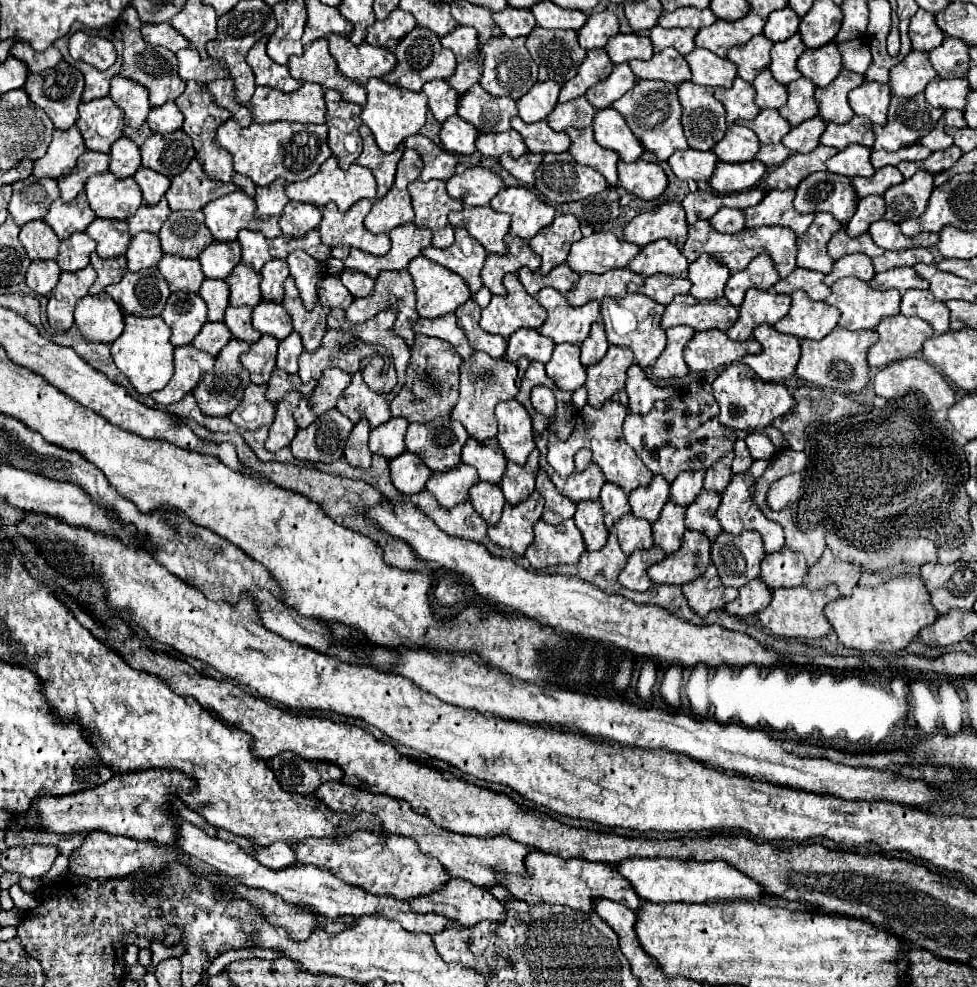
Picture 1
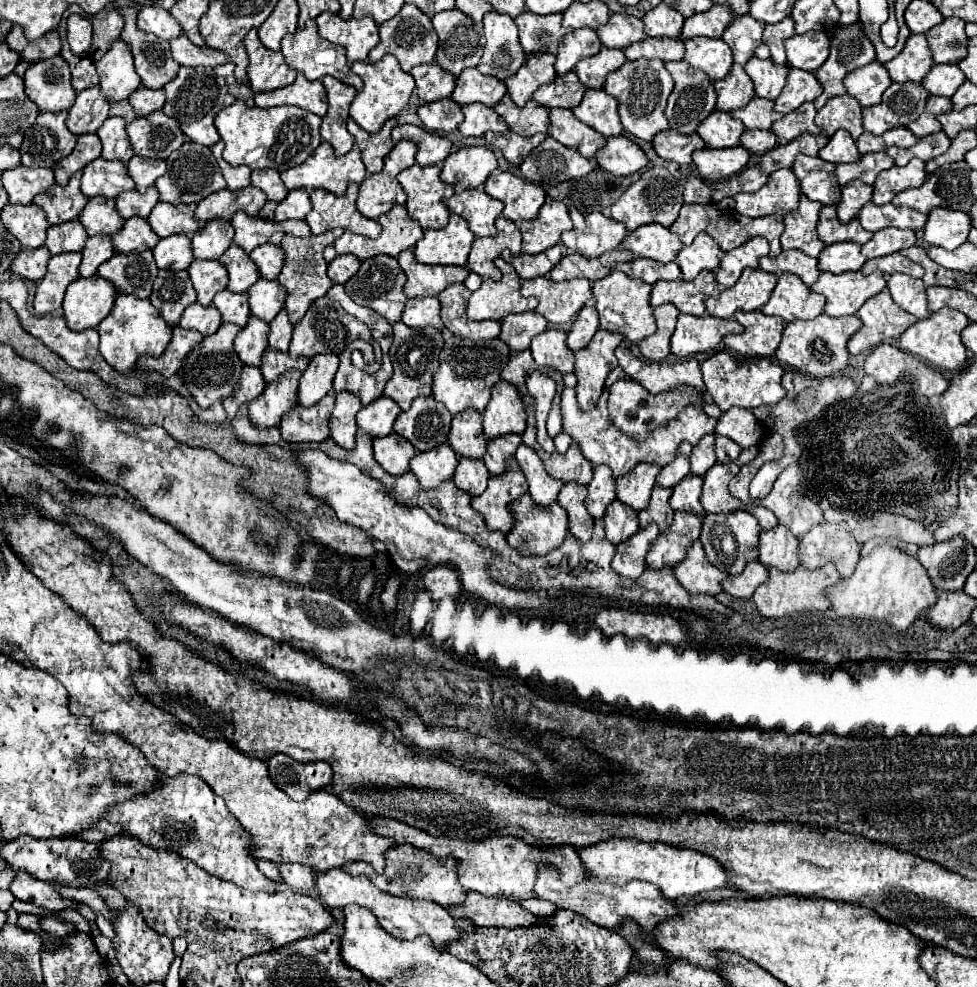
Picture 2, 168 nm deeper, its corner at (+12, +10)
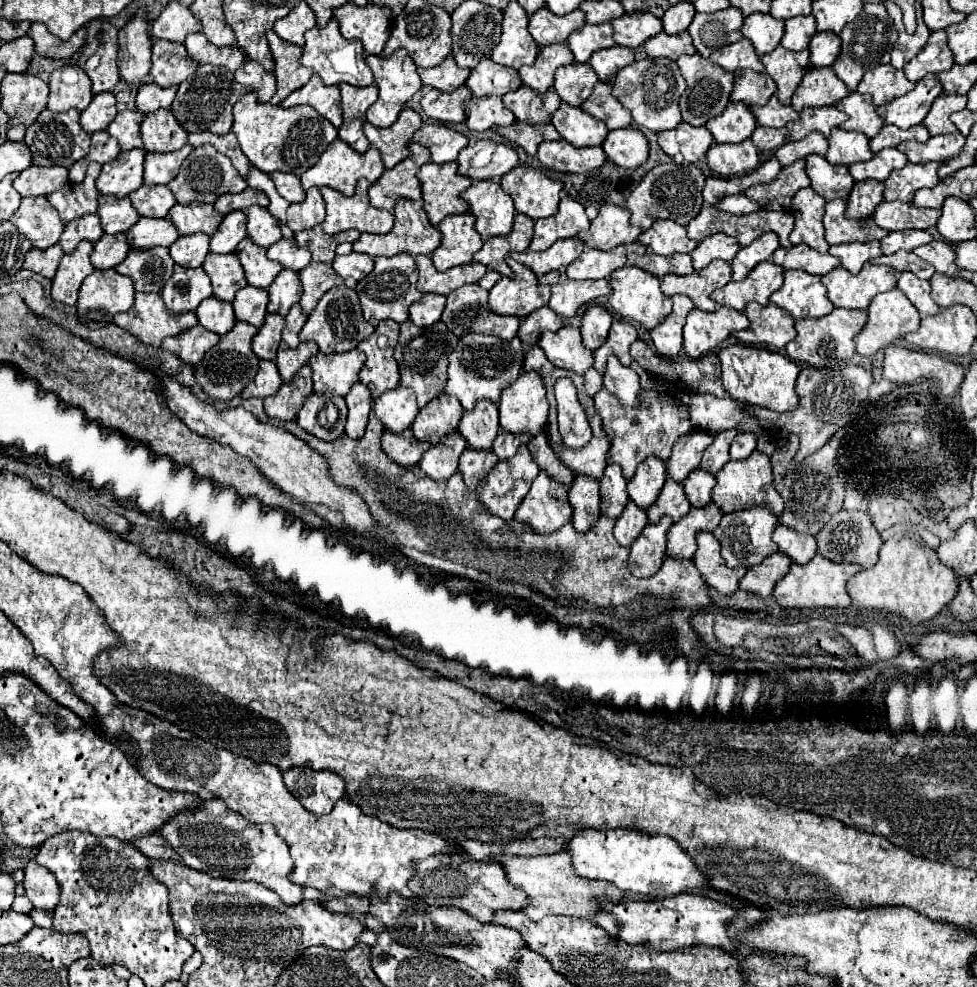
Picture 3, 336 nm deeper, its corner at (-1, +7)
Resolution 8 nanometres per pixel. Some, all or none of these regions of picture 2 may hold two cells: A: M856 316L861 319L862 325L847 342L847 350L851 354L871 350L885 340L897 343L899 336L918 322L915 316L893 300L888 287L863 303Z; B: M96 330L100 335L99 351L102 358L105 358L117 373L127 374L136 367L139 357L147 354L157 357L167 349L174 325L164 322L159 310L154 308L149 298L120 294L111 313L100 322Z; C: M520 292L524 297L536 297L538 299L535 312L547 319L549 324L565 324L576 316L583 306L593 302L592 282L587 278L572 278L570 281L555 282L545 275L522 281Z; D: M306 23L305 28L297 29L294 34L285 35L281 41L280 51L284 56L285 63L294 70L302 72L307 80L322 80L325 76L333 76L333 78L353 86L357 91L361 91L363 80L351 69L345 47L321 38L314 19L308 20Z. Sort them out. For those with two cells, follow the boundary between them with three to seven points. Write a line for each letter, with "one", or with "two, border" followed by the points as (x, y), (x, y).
A: one
B: one
C: one
D: one

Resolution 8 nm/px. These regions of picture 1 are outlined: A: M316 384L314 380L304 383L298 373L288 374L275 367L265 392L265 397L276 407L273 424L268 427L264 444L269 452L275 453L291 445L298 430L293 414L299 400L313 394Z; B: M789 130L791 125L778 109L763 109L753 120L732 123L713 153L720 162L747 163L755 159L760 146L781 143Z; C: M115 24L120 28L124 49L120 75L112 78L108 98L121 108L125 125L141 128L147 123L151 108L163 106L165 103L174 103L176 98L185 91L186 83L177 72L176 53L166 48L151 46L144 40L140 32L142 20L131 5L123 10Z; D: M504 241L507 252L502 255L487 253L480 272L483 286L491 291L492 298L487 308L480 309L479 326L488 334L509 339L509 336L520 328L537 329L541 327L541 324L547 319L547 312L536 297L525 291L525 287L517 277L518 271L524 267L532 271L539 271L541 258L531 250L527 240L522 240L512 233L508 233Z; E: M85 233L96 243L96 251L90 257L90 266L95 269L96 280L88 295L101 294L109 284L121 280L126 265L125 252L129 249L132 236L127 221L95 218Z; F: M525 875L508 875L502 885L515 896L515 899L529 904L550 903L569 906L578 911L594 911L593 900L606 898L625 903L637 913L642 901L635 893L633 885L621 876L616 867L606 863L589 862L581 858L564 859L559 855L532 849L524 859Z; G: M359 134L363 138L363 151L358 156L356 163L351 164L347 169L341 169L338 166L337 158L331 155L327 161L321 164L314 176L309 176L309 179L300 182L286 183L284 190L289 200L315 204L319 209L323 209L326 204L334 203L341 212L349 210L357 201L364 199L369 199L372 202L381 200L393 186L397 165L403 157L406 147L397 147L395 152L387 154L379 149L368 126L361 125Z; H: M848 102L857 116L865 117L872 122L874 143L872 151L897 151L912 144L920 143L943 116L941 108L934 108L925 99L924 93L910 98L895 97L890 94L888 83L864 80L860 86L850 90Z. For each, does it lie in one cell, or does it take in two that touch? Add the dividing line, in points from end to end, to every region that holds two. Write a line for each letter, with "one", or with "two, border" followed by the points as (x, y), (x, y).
A: two, border (301, 397), (296, 391), (291, 391), (276, 404), (276, 407)
B: two, border (742, 123), (756, 135), (756, 138), (762, 144)
C: two, border (119, 75), (123, 75), (142, 85), (148, 91), (148, 100), (152, 106)
D: two, border (516, 273), (509, 272), (502, 278), (502, 283), (506, 290), (504, 295), (492, 295)
E: two, border (96, 251), (103, 258), (123, 255)
F: one
G: two, border (356, 163), (366, 167), (372, 174), (376, 186), (375, 200)
H: two, border (892, 96), (888, 103), (885, 122), (872, 125)

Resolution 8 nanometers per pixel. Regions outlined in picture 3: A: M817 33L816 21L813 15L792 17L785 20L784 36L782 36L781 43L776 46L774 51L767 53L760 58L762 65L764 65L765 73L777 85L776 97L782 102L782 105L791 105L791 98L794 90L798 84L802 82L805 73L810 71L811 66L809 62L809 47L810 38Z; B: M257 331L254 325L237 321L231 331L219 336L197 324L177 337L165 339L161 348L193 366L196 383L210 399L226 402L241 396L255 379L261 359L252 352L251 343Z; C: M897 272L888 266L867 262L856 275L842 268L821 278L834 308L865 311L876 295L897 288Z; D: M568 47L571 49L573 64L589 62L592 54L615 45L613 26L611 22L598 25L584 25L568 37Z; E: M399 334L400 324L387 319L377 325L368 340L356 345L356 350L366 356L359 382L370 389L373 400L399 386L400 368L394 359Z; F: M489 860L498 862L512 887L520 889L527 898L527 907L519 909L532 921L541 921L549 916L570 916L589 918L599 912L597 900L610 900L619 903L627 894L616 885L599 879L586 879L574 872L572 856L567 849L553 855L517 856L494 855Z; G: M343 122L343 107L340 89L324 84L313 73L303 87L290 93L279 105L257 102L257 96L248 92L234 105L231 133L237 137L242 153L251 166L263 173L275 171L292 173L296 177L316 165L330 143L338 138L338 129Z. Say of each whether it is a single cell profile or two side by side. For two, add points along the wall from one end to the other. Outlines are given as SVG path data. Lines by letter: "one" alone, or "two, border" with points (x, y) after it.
A: two, border (779, 44), (789, 50), (806, 50)
B: two, border (220, 336), (203, 355), (201, 360), (193, 366)
C: one
D: one
E: one
F: one
G: two, border (278, 105), (284, 107), (300, 104), (309, 105), (327, 118), (337, 130)

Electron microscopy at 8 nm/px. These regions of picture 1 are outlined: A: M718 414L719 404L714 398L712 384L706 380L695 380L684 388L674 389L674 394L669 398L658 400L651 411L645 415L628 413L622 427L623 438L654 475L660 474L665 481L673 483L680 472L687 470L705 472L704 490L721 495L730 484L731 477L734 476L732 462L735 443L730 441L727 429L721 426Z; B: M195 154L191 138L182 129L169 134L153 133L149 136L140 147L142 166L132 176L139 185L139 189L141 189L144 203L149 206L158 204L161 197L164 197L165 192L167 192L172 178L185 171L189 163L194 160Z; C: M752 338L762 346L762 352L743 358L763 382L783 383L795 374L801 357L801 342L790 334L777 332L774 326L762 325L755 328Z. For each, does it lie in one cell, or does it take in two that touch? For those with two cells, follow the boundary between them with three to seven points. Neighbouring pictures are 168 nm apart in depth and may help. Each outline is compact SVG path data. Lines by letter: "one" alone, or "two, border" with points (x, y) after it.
A: two, border (733, 453), (728, 452), (723, 455), (704, 471)
B: two, border (142, 165), (159, 171), (171, 179)
C: one

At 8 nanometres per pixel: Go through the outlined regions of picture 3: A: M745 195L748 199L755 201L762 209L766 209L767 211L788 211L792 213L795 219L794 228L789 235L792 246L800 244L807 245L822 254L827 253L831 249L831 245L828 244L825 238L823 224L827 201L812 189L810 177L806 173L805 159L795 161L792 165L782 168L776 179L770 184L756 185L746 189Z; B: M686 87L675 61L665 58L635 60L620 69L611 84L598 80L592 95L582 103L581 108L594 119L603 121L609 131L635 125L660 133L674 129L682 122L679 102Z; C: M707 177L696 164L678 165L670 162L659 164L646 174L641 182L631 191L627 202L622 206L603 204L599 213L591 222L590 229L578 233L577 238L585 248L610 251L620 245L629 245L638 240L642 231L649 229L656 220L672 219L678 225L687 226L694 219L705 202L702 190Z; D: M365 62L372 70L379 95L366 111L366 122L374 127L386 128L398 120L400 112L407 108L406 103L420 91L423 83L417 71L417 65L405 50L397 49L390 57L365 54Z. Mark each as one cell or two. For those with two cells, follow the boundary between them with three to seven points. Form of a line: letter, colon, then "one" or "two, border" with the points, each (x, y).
A: two, border (810, 186), (802, 187), (795, 194), (791, 201), (791, 211)
B: two, border (612, 83), (612, 94), (631, 114), (634, 124)
C: two, border (624, 207), (630, 213), (629, 222), (637, 226), (641, 231)
D: one

